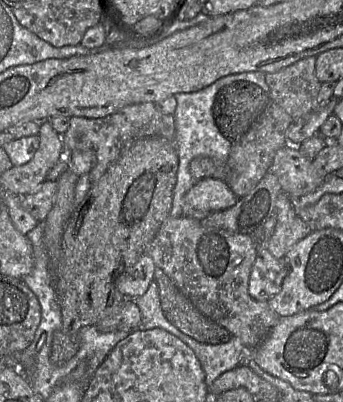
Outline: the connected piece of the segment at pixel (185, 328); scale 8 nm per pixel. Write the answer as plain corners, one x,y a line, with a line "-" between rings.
156,267
154,280
164,315
182,333
213,345
224,344
231,339
232,334
202,314
160,268

